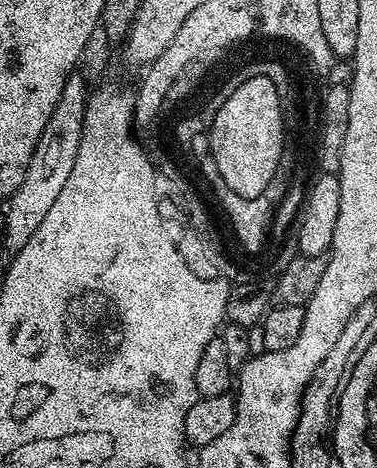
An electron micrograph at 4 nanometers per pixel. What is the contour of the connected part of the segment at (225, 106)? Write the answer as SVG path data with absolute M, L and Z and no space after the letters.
M254 75L244 80L232 92L232 96L222 103L211 122L208 137L220 176L238 196L256 198L264 193L282 162L282 143L288 137L283 130L283 123L275 85L264 75Z

